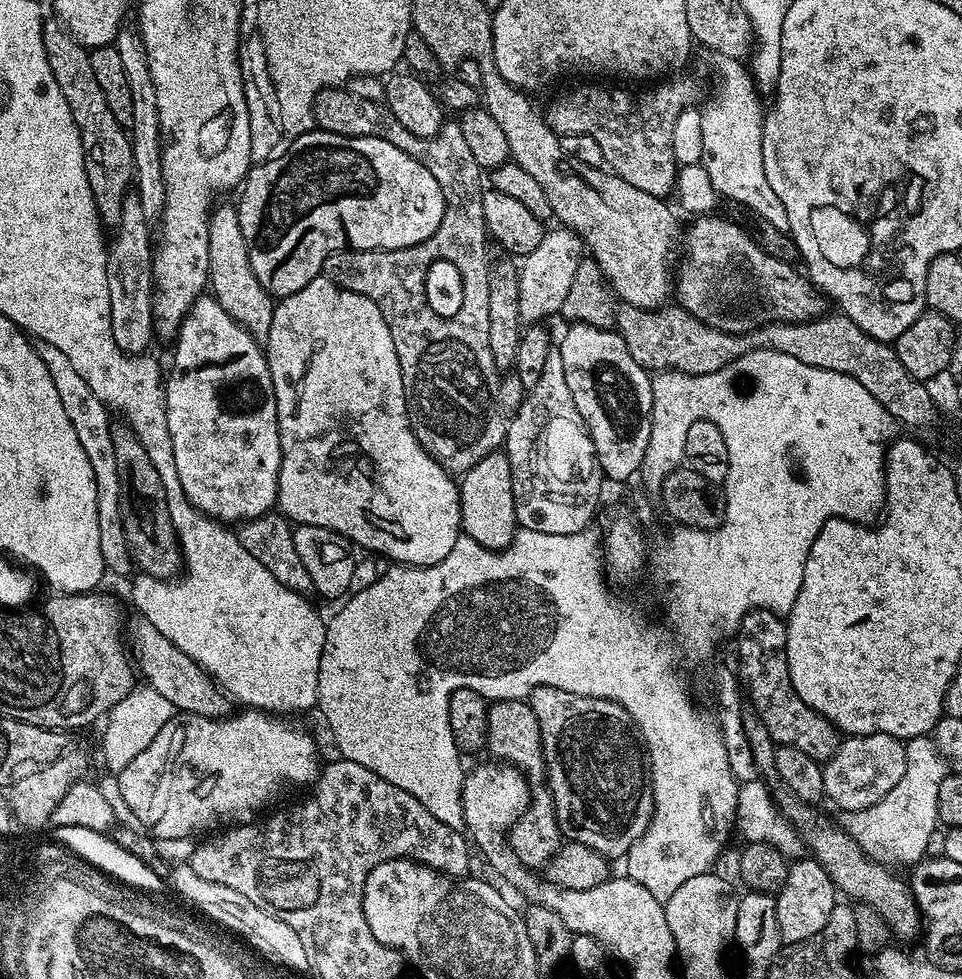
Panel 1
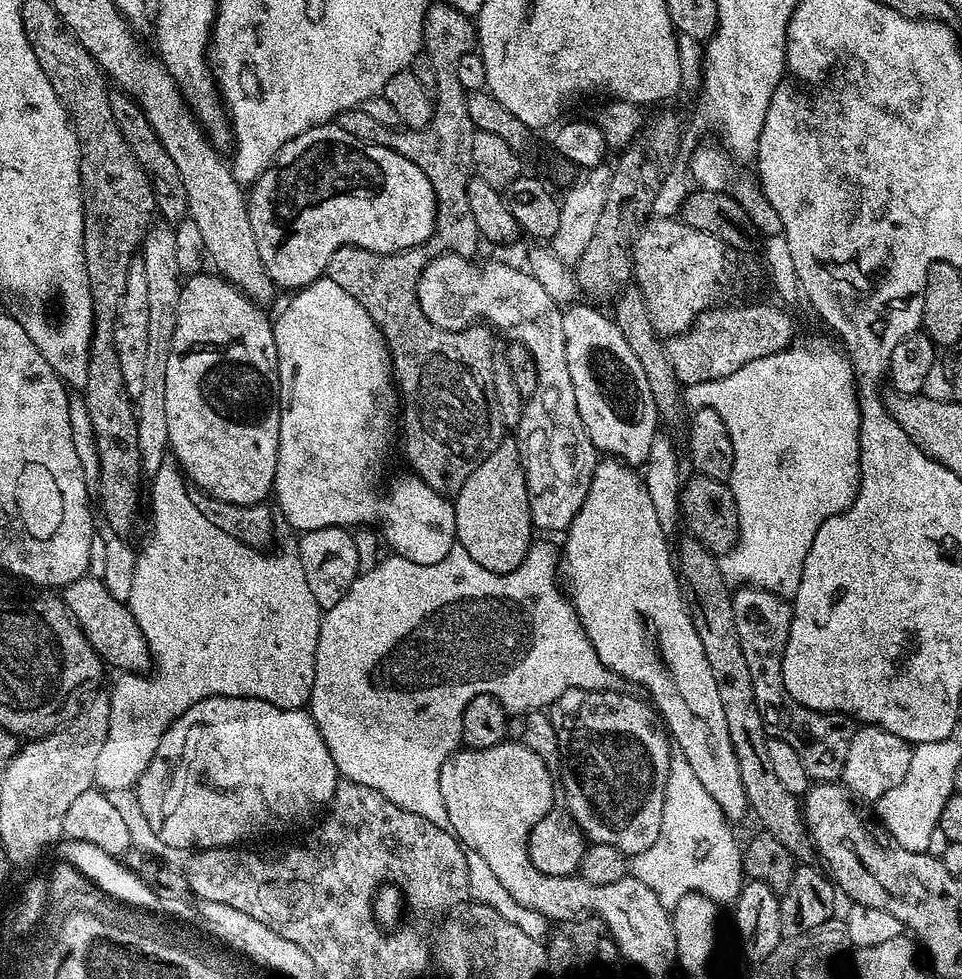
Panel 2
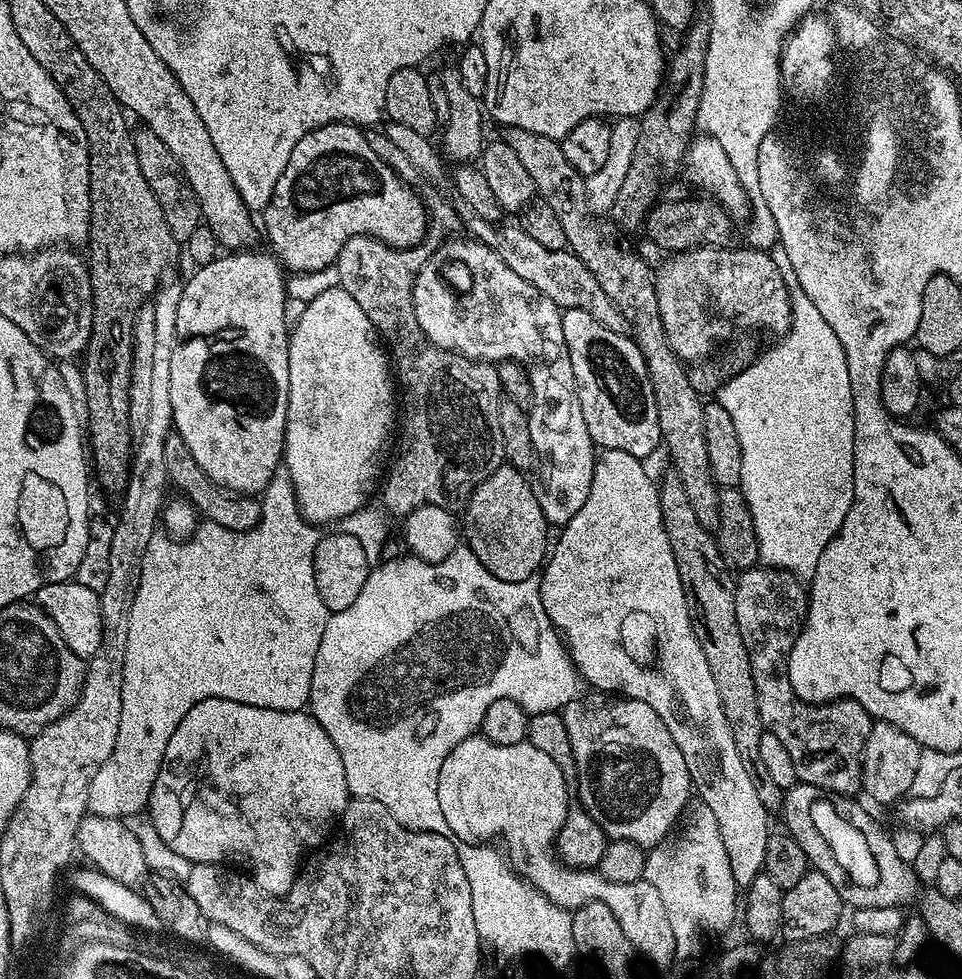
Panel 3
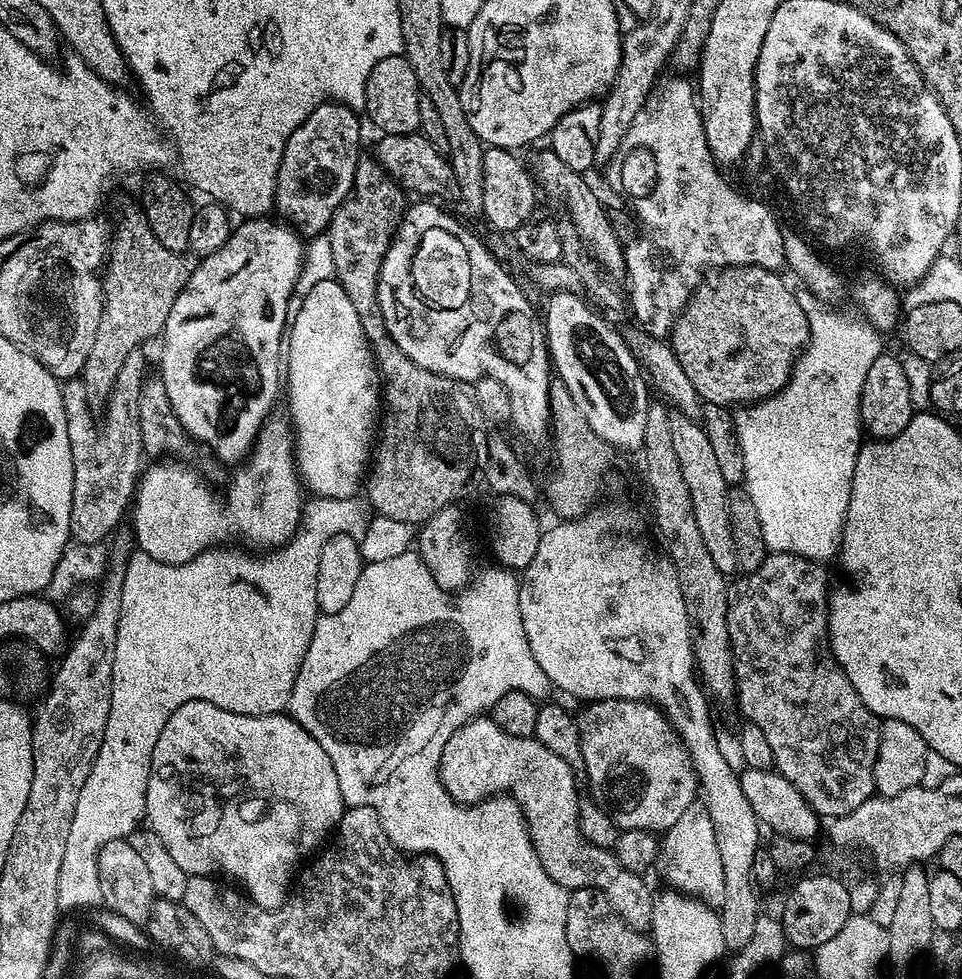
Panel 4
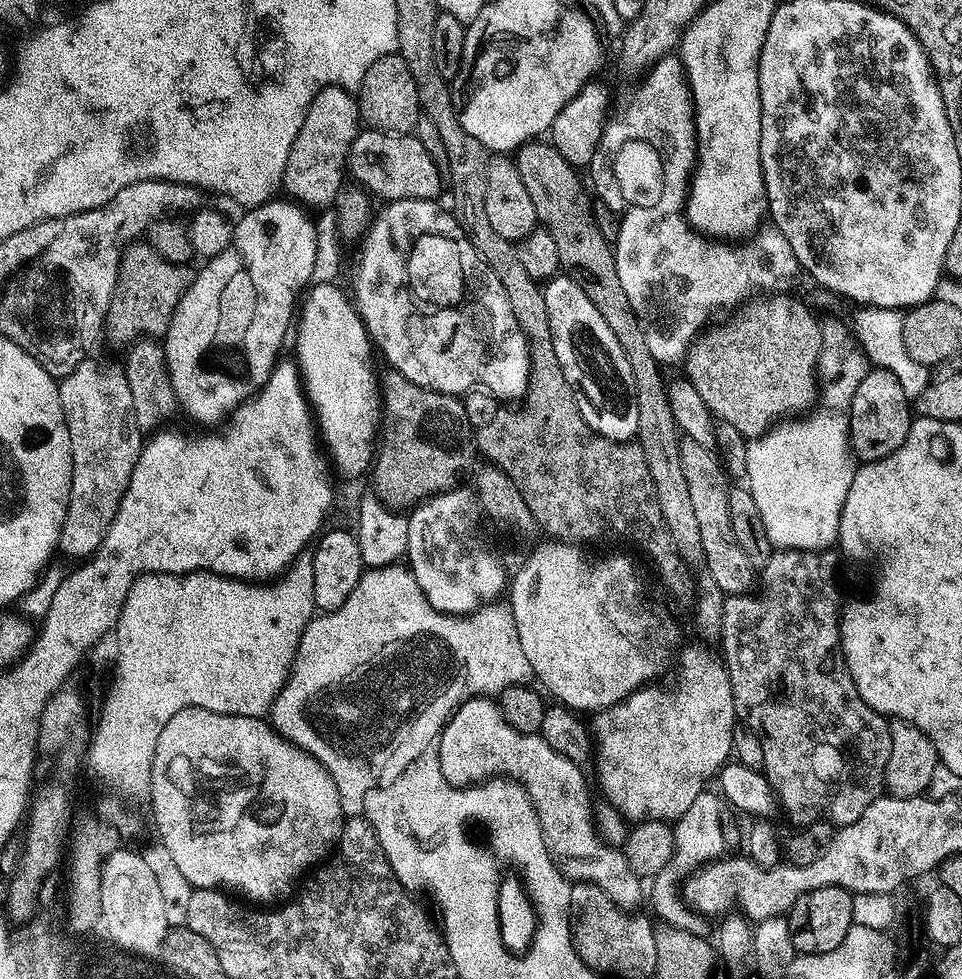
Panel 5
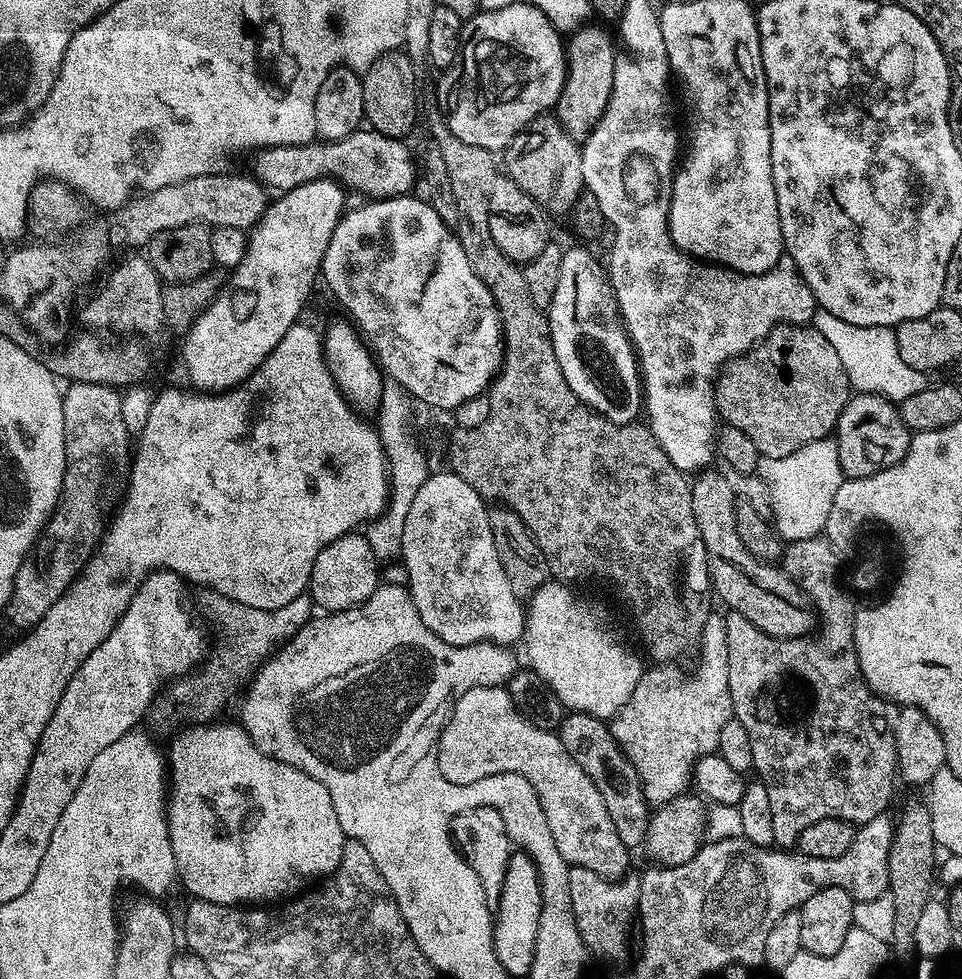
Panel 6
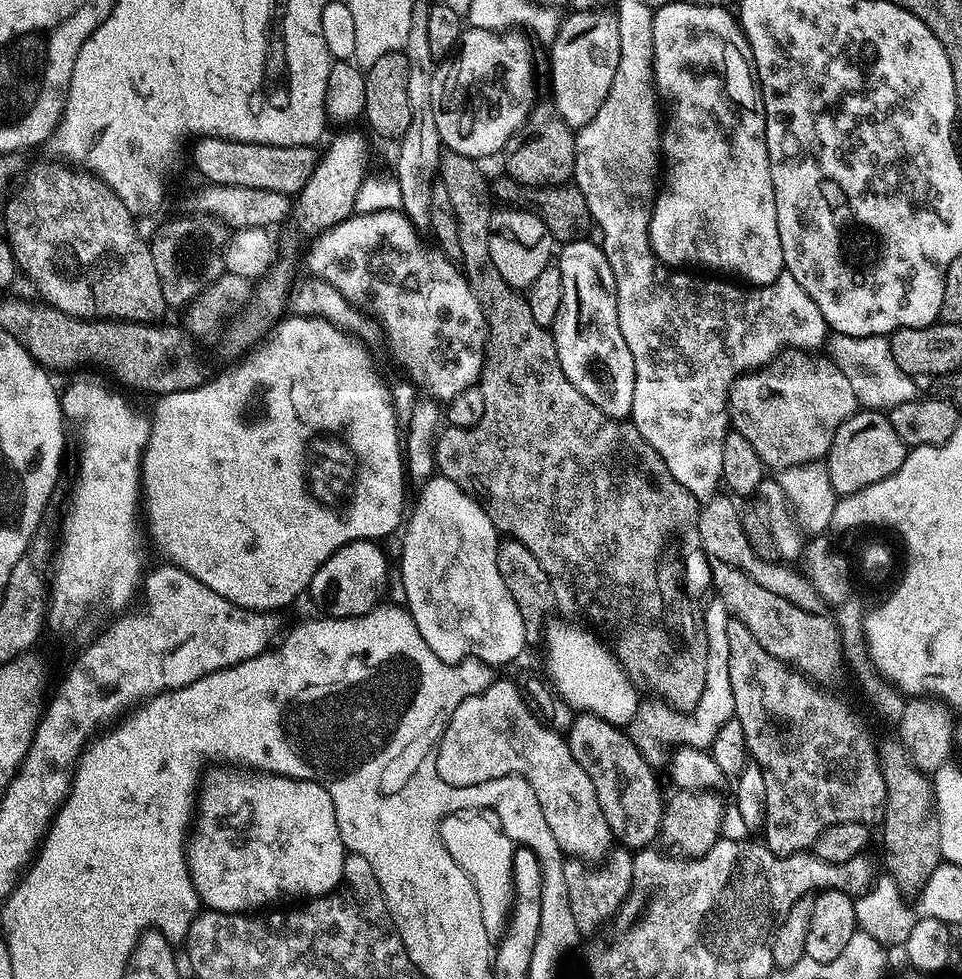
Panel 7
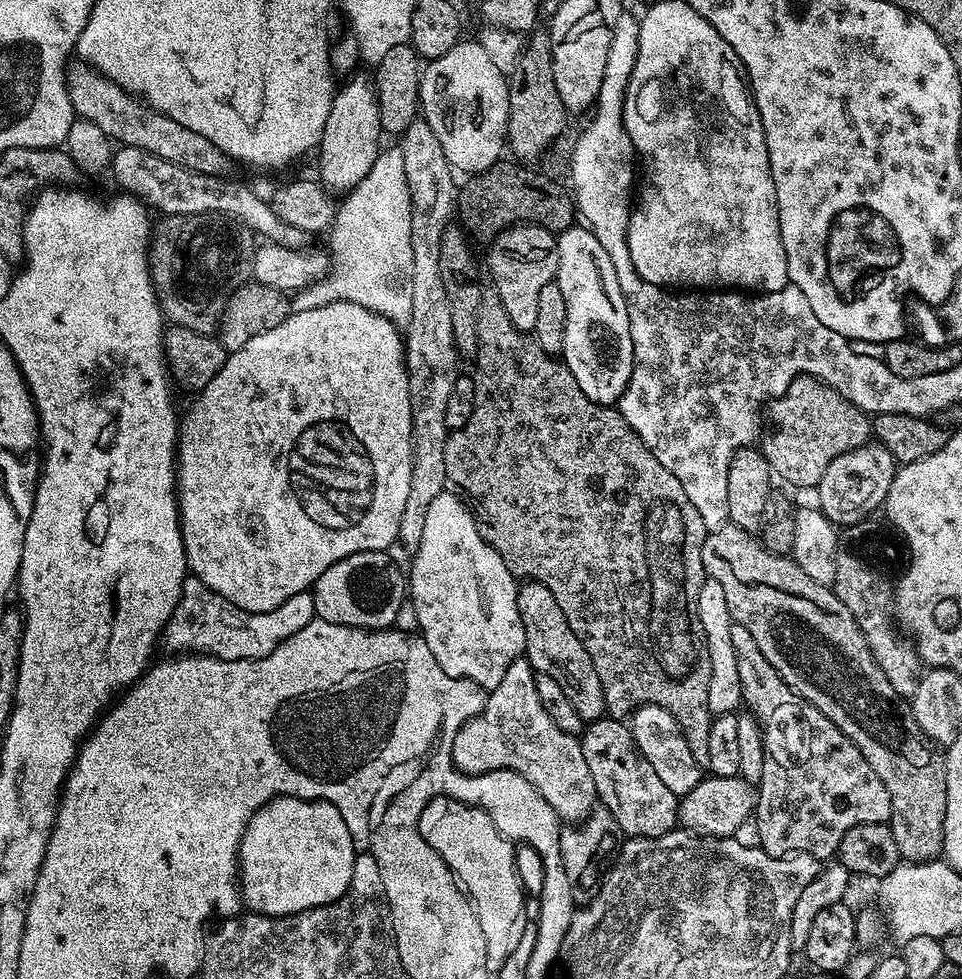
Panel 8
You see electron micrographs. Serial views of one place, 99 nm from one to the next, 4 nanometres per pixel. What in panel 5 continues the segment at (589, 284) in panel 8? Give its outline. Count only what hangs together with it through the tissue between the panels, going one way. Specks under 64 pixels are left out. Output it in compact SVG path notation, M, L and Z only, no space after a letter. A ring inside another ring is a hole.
M557 274L543 285L546 314L550 318L550 334L554 342L554 354L562 366L562 374L566 374L566 382L572 388L574 398L578 402L578 410L582 418L595 432L611 440L632 440L638 430L638 402L634 394L634 374L626 363L626 354L622 354L622 346L618 346L618 338L614 338L610 326L598 314L598 306L586 298L586 290L578 286L571 275Z

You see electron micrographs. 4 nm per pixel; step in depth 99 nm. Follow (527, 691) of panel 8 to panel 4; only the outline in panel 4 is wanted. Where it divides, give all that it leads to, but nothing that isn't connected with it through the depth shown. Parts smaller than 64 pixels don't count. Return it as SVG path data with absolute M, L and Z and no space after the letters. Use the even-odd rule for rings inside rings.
M477 718L463 724L460 729L446 742L440 759L440 781L449 794L459 804L469 806L479 805L487 796L495 792L508 792L511 799L519 804L524 812L524 820L528 823L528 833L532 839L534 850L550 878L558 882L558 886L566 889L596 888L614 906L619 916L630 925L631 928L648 930L652 927L652 906L654 892L648 889L645 877L638 872L626 870L618 862L615 851L594 846L580 829L580 792L576 789L577 773L554 750L546 750L535 738L530 736L515 736L506 734L490 718Z

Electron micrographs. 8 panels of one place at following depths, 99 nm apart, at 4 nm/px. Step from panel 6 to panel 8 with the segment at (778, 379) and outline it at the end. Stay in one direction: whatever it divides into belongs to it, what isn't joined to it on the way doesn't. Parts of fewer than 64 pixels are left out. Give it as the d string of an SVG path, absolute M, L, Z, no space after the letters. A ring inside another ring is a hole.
M797 376L788 391L775 397L771 404L772 420L776 425L769 436L767 433L763 437L762 451L773 473L796 488L815 489L834 458L869 443L872 436L869 413L856 408L812 376Z

